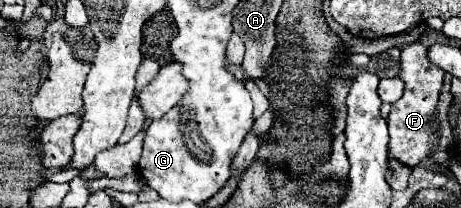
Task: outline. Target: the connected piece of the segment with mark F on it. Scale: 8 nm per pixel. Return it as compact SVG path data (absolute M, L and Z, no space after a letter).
M410 43L402 49L400 79L404 81L404 95L392 103L390 111L390 147L388 157L414 169L438 147L440 125L438 125L438 97L444 81L444 71L428 59L428 47L422 43Z

